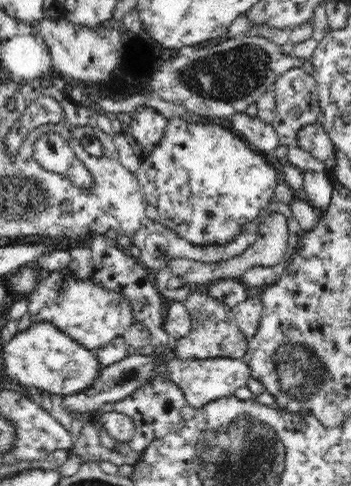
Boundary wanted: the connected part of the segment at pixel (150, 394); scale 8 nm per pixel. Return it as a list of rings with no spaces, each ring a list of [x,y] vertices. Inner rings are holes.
[[[162,377],[146,383],[142,388],[138,388],[126,398],[114,402],[114,410],[127,415],[135,425],[133,438],[128,441],[130,447],[139,453],[150,446],[154,440],[159,440],[174,431],[174,428],[182,420],[182,408],[187,406],[184,393],[174,383],[162,379]]]

